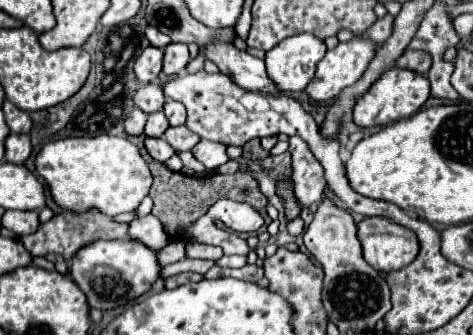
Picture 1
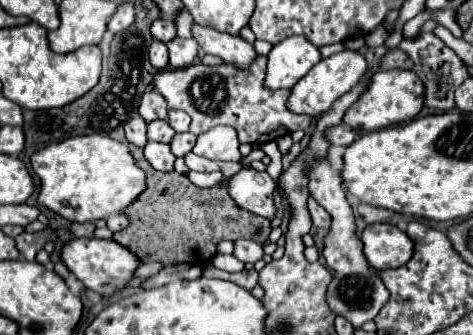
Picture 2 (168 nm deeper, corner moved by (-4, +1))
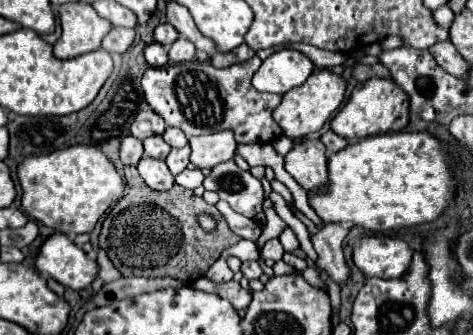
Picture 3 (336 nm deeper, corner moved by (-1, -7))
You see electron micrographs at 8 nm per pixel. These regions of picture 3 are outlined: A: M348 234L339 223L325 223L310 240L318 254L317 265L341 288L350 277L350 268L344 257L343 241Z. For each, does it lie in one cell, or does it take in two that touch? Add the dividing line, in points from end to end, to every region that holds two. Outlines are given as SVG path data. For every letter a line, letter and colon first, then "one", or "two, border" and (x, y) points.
A: one

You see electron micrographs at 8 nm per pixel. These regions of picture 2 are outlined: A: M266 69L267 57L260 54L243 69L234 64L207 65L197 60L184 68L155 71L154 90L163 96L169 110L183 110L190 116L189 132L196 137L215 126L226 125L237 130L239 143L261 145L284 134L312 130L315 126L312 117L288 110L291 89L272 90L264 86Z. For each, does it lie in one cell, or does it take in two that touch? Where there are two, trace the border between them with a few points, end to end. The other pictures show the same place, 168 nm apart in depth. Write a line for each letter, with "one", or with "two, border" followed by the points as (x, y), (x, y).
A: one

